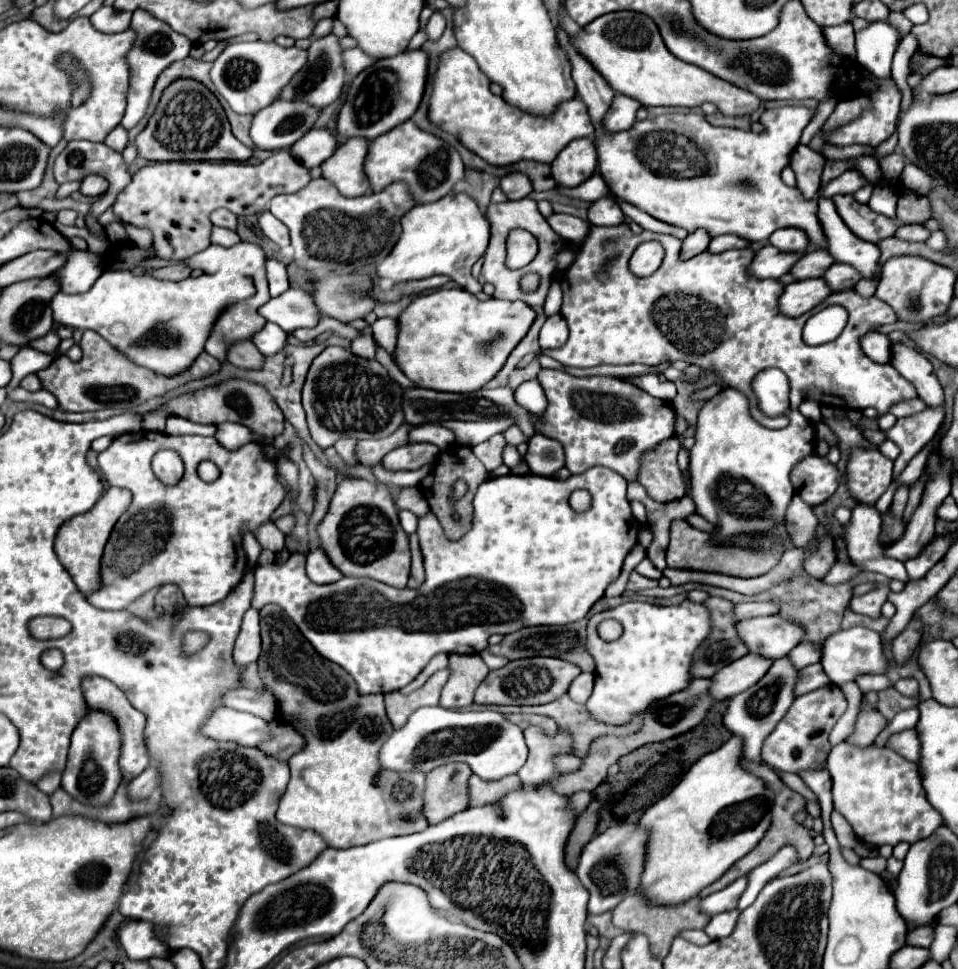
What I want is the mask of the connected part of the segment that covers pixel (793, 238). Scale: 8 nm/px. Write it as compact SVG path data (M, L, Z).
M783 228L773 232L769 242L781 252L803 252L809 246L809 238L799 228Z

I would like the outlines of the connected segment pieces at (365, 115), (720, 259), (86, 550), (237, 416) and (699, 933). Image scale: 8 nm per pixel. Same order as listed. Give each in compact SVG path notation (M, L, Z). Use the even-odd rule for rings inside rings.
M405 50L391 58L381 58L373 66L365 68L349 86L347 100L337 118L337 132L345 138L363 136L373 140L397 124L409 120L423 98L427 84L429 56L425 50Z
M627 224L613 228L591 226L561 282L561 316L567 320L569 338L563 346L541 350L541 354L559 360L563 366L577 368L601 364L656 366L677 360L711 368L727 386L747 394L753 418L767 428L785 428L789 424L787 416L765 416L751 390L753 378L771 366L781 368L789 378L791 410L799 408L803 394L825 406L853 410L871 406L879 416L887 414L893 404L917 398L913 384L893 366L877 364L861 350L863 334L897 320L893 308L877 296L863 298L855 290L831 294L821 306L843 306L849 312L849 322L837 340L823 346L809 346L803 342L801 330L805 320L821 308L813 308L799 318L783 316L777 300L785 284L779 280L757 280L747 274L749 260L755 256L751 248L721 254L701 252L689 260L681 260L681 247L682 241L673 236L655 232L637 236ZM645 240L659 240L665 255L661 268L653 276L637 278L627 264L635 246Z
M109 488L103 498L85 514L79 514L71 520L67 520L55 540L55 552L61 560L61 564L67 568L67 572L71 574L73 582L77 588L89 596L91 592L101 588L101 576L99 576L99 568L101 568L101 552L109 540L109 534L115 526L115 522L119 520L119 516L129 508L131 504L131 492L123 490L123 488Z
M227 380L217 386L209 386L197 392L187 392L171 398L167 404L151 410L143 416L143 428L163 432L169 416L179 416L195 424L221 424L221 422L239 422L251 428L259 436L277 436L283 432L283 412L277 408L277 402L261 384L249 384L249 380Z
M689 930L689 932L683 932L681 936L687 938L687 940L691 940L691 942L695 942L695 944L699 944L699 946L711 942L711 938L705 934L705 930Z

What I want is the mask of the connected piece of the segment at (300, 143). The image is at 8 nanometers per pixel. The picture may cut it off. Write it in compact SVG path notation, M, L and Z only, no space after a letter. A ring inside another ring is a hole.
M313 128L301 140L297 140L297 144L291 146L291 152L307 168L313 168L313 166L321 166L329 156L333 156L337 146L339 146L339 140L337 136L333 136L331 130Z

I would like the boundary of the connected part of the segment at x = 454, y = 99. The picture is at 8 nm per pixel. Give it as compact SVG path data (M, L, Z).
M461 48L449 50L441 56L433 80L429 120L495 166L507 166L519 160L553 162L571 140L593 136L595 130L589 120L587 106L579 98L563 102L549 118L531 116L519 108L513 108L489 90L489 78L479 70L473 56Z

